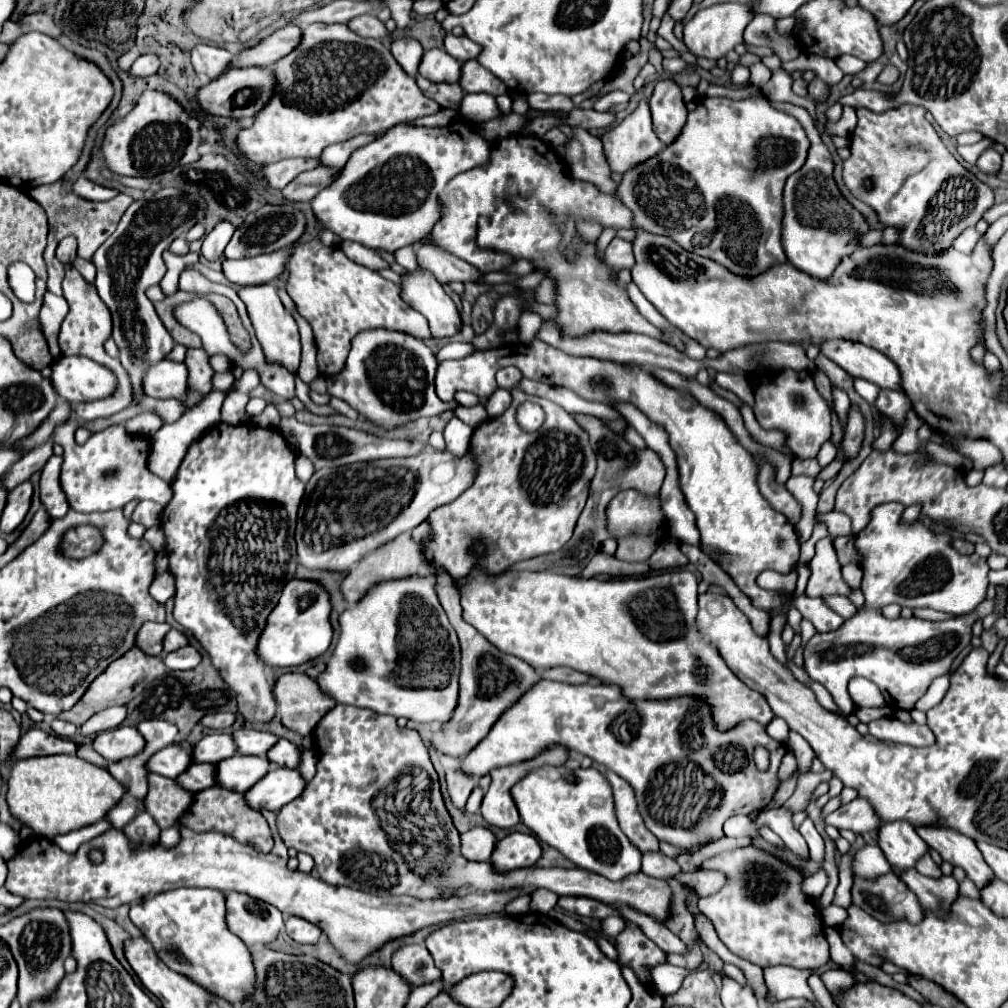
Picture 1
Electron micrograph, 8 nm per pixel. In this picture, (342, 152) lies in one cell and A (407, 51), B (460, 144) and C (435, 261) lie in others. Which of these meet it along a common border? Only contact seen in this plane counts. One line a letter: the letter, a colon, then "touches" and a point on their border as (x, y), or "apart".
A: apart
B: touches (354, 150)
C: apart

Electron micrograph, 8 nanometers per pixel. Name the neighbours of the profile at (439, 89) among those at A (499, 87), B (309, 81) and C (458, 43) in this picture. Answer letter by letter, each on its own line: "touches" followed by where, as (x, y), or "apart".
A: touches (461, 86)
B: touches (425, 94)
C: apart

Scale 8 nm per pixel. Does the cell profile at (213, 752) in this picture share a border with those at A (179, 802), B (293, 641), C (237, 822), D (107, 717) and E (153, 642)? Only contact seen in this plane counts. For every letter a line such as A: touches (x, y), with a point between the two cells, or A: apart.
A: apart
B: apart
C: apart
D: apart
E: apart

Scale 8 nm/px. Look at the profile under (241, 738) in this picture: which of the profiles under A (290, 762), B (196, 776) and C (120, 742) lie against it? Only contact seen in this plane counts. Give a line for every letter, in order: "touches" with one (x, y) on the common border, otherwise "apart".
A: touches (271, 746)
B: apart
C: apart

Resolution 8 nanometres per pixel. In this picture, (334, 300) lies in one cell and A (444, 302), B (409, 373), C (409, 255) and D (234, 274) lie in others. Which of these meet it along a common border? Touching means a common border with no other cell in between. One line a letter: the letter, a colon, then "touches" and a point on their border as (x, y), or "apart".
A: touches (415, 310)
B: touches (368, 329)
C: apart
D: touches (287, 260)

